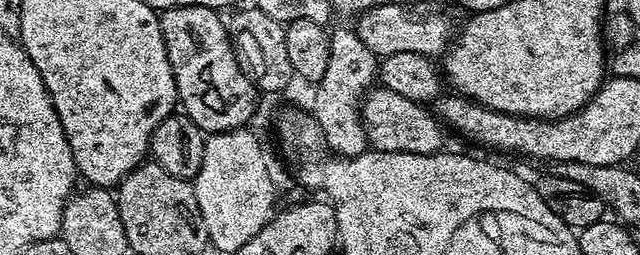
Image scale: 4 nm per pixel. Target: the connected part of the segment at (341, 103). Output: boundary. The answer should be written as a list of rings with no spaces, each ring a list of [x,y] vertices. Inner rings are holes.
[[[354,31],[330,33],[331,53],[329,66],[325,70],[325,78],[314,85],[315,101],[309,107],[310,115],[315,117],[317,126],[323,135],[324,145],[334,155],[342,158],[359,156],[368,151],[369,145],[366,132],[360,117],[360,107],[369,89],[376,83],[379,60],[359,40]]]

